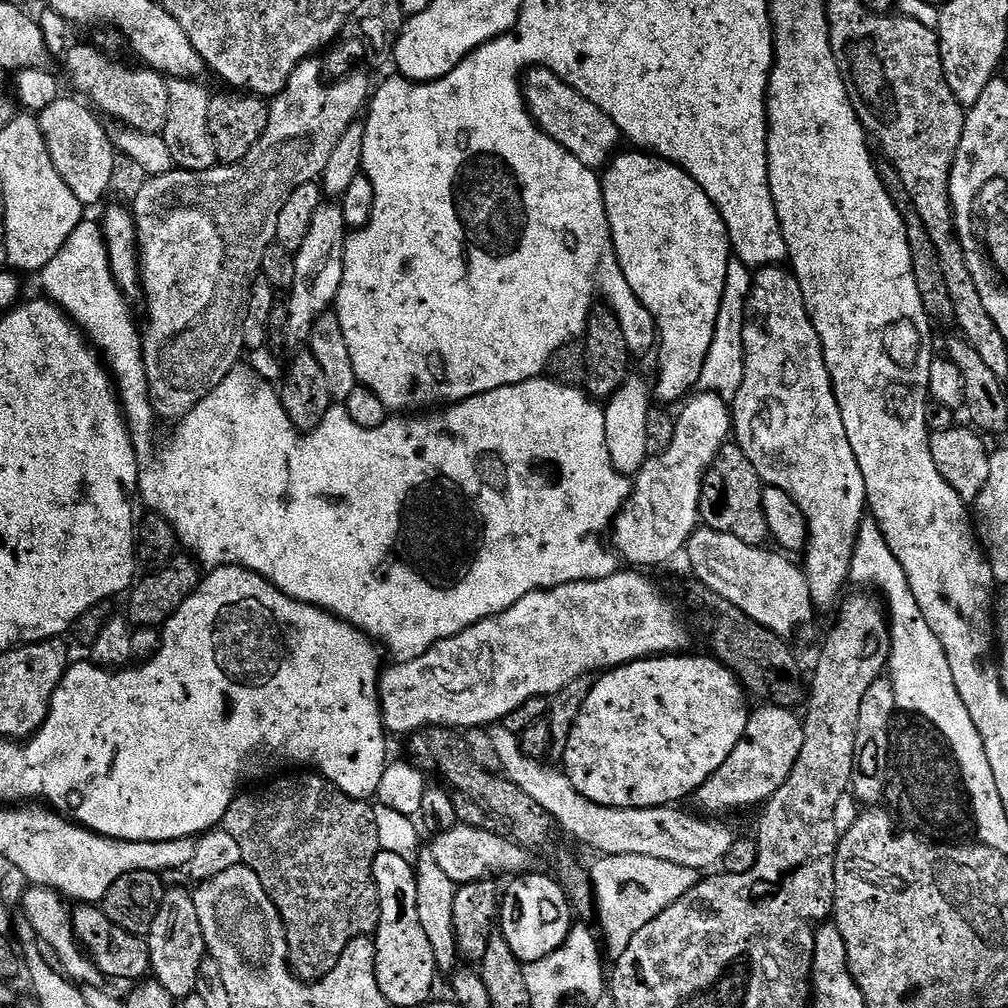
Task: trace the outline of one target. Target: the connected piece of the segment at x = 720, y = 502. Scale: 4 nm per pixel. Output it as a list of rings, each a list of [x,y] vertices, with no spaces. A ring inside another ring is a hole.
[[[729,442],[720,449],[716,460],[708,467],[700,495],[700,519],[703,527],[713,528],[722,534],[734,534],[742,542],[764,546],[769,543],[766,514],[762,510],[762,494],[765,483],[758,470],[746,458],[739,444]]]

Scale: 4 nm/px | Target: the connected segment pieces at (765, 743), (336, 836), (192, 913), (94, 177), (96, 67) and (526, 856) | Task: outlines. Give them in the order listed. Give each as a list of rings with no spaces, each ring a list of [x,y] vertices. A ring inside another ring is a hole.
[[[760,706],[753,711],[748,718],[746,734],[734,746],[734,754],[718,766],[716,773],[705,782],[694,794],[694,801],[704,814],[720,814],[716,812],[736,812],[739,808],[752,808],[763,805],[776,791],[790,778],[790,770],[794,770],[794,762],[798,762],[798,754],[802,754],[802,742],[804,741],[804,725],[799,715],[795,716],[792,708],[779,706]]]
[[[319,774],[308,775],[312,776],[288,776],[285,780],[273,779],[268,782],[273,782],[273,784],[265,783],[260,786],[265,786],[265,788],[260,788],[257,792],[241,791],[235,802],[226,810],[222,828],[237,840],[238,847],[242,850],[243,865],[249,867],[261,879],[266,894],[270,896],[274,906],[280,912],[288,929],[288,958],[296,975],[305,982],[315,982],[321,980],[326,974],[330,974],[330,970],[334,970],[338,958],[342,958],[346,946],[350,946],[352,940],[357,940],[359,936],[371,937],[380,925],[380,895],[374,882],[374,862],[382,849],[378,842],[378,828],[375,826],[373,805],[369,801],[355,800],[342,794],[342,790],[338,790],[338,786],[334,786]]]
[[[172,887],[165,893],[156,920],[147,937],[151,958],[151,973],[175,1000],[183,1000],[195,993],[200,964],[207,955],[205,938],[193,895],[182,888]]]
[[[56,100],[46,106],[46,110],[39,112],[38,119],[42,126],[42,138],[46,138],[46,150],[50,150],[50,158],[54,162],[54,170],[62,174],[62,182],[74,190],[74,198],[78,198],[80,204],[91,206],[111,190],[118,153],[112,146],[109,129],[100,125],[101,117],[87,103],[76,100]]]
[[[76,44],[68,52],[68,80],[97,113],[113,116],[126,128],[163,133],[164,119],[170,106],[168,80],[150,67],[135,67],[111,60],[106,53],[99,52],[90,44]]]
[[[457,823],[456,827],[439,833],[435,837],[437,840],[430,844],[436,862],[457,886],[473,884],[476,880],[500,878],[503,872],[508,878],[512,878],[517,874],[528,874],[533,871],[534,856],[531,851],[499,831],[488,831],[487,827],[475,828],[472,825]]]

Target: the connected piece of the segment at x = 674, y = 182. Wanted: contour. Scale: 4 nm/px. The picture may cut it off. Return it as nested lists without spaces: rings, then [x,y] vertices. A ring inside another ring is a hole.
[[[621,151],[613,156],[608,167],[603,169],[606,214],[612,231],[616,261],[622,266],[626,282],[630,282],[630,290],[634,290],[638,302],[650,310],[656,323],[660,377],[656,384],[654,382],[655,399],[661,405],[672,406],[675,400],[683,401],[697,387],[702,376],[703,366],[706,365],[714,341],[728,264],[733,259],[732,244],[728,240],[722,214],[718,214],[706,190],[702,190],[702,186],[698,186],[690,174],[651,151],[630,151]]]

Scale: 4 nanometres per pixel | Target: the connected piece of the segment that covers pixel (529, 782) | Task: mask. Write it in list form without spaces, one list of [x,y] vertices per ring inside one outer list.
[[[503,726],[487,729],[493,739],[495,752],[499,755],[501,773],[518,790],[530,794],[542,810],[546,810],[556,821],[559,831],[569,832],[574,839],[593,848],[600,856],[621,856],[638,854],[642,858],[662,858],[662,862],[674,862],[674,866],[686,866],[697,870],[723,865],[726,854],[734,846],[737,833],[732,833],[716,818],[691,816],[688,812],[679,812],[676,806],[662,808],[611,808],[598,802],[590,802],[570,782],[559,767],[548,762],[530,758],[522,750],[520,737]]]

